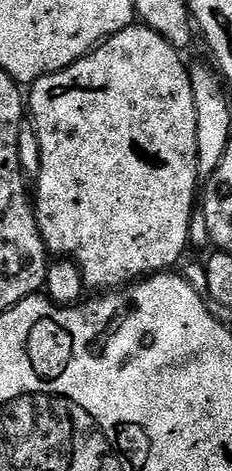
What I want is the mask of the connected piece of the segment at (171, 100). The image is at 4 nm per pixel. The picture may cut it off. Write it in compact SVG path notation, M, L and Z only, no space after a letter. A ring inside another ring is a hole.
M134 25L115 33L104 43L93 48L82 59L75 60L67 69L37 79L27 95L27 111L31 125L39 137L41 168L35 176L35 210L37 228L50 256L68 259L81 271L86 288L120 289L150 275L168 272L181 259L185 246L190 246L189 224L193 222L195 204L199 199L197 142L195 141L195 97L191 85L191 71L181 60L182 52L172 47L159 33L147 26Z

